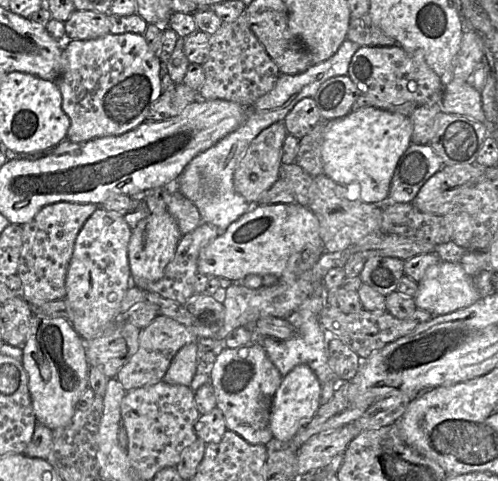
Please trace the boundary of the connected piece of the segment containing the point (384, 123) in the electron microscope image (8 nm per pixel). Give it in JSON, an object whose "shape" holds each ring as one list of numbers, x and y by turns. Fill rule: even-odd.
{"shape":[[374,107,351,111,344,117,329,121,324,133,321,159,324,175,339,185,345,186,344,194,356,193,357,199,367,204,382,205,390,200,389,190,399,158,410,146,413,125,408,116,391,113]]}

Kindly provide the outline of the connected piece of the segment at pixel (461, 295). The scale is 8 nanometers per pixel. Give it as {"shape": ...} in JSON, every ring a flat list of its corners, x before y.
{"shape":[[440,260,437,264,430,266,422,280,418,282,418,290,413,297,416,307,437,316,474,304,482,296,473,284,473,277,466,274,460,263]]}

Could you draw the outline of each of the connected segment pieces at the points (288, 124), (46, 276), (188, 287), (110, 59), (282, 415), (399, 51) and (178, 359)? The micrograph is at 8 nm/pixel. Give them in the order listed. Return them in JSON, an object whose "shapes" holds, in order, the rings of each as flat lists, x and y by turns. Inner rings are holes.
{"shapes":[[[313,98,297,102,283,120,288,134,301,139,322,119]],[[57,202,43,207,30,221,21,225,22,248,17,275,22,282,21,296,33,308,65,298,67,270,75,240,97,208,98,205,92,203]],[[203,222,194,231,183,235,163,277,147,285,145,290,184,303,194,294,193,283,195,275,199,273,198,259,201,251,219,234,215,226]],[[108,33,96,39,69,41,62,52,62,71,56,79,62,97,62,110,70,120,66,139,86,142,100,137,118,136,143,123,163,92,160,68,159,58,140,34]],[[306,364,295,366,283,377,273,397,270,413,270,429,275,443,289,444,300,427,315,415,321,406,321,390,321,382]],[[397,44,392,47,359,47,351,58,347,76,363,95,384,102,394,105,414,102,418,107,441,106,443,82,426,63,421,50,409,53]],[[192,342,183,346,173,357,163,380,170,384,190,386,198,366,198,345]]]}

